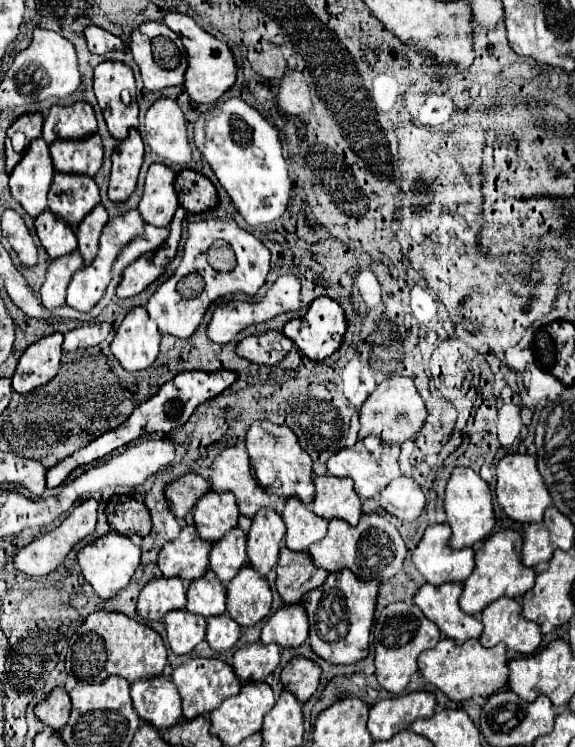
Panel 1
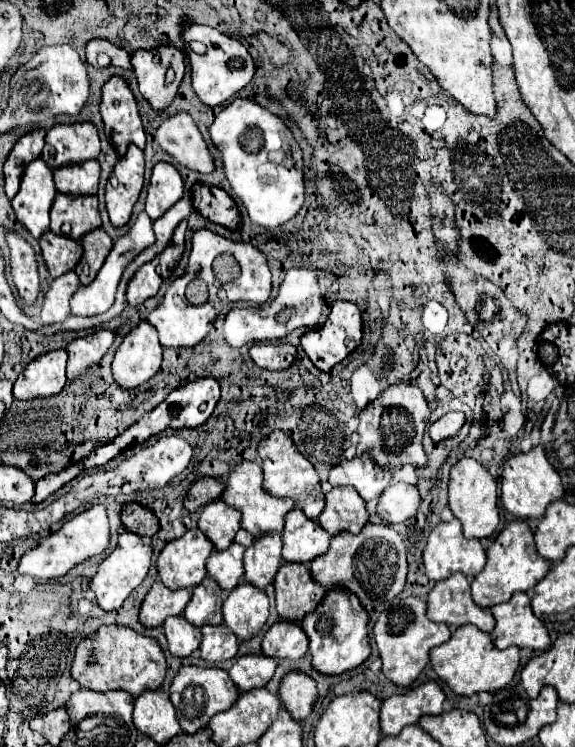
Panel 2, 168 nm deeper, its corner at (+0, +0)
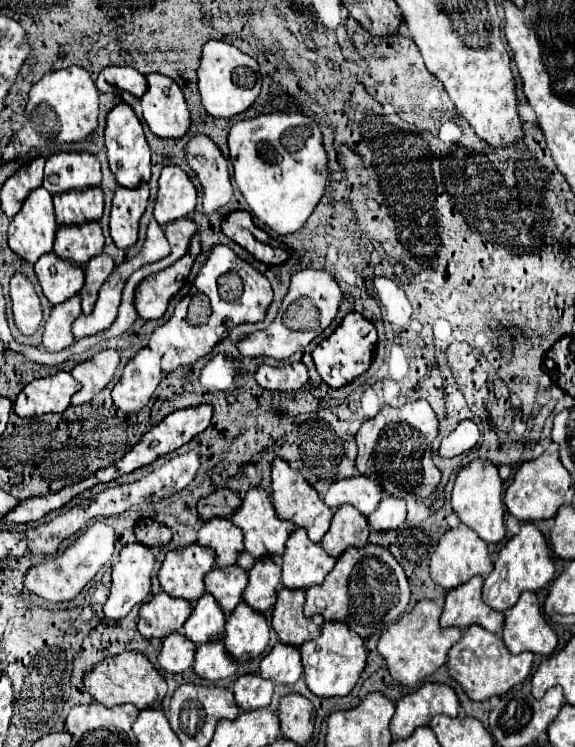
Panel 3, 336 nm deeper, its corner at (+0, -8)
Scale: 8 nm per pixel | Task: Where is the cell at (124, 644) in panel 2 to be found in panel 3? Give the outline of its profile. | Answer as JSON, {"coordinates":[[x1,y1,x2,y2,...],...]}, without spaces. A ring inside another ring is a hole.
{"coordinates":[[132,651,108,657,104,663,96,665,90,673,86,673,84,685,94,697,94,701,98,701,104,707,132,703,138,709,160,709,162,699,168,691,164,677,154,669,154,665,144,655]]}

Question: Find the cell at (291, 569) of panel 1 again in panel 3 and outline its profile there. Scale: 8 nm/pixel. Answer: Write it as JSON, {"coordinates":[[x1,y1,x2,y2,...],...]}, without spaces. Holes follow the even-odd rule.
{"coordinates":[[282,589,272,613,272,627,280,641,300,647,304,641,312,641,322,631,324,617,304,615,304,591]]}

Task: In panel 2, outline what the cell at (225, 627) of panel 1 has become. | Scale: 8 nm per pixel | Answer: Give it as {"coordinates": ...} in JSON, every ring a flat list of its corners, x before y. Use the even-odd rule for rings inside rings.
{"coordinates":[[206,625,202,627,202,645,200,655,206,661,218,663,224,659,232,659,238,651,238,639,230,629,222,625]]}

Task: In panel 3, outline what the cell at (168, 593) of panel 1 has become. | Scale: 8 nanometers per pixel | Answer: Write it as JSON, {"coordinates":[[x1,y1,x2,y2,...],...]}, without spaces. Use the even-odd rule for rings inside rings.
{"coordinates":[[158,593,140,607,138,631,146,639,166,637,168,633,180,631,190,613,192,605,188,601,172,599,166,593]]}

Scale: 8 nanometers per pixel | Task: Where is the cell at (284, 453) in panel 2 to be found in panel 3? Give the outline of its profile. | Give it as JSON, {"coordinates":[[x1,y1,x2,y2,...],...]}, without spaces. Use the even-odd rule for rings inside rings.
{"coordinates":[[276,459,272,465,272,503,276,509,276,515,284,521,292,521,296,527,306,529,308,537,314,543,320,543,322,537,328,533,330,529,330,521,332,521,332,509,320,499,320,495,316,493,314,487,310,487,306,483,306,479,292,469,286,461]]}

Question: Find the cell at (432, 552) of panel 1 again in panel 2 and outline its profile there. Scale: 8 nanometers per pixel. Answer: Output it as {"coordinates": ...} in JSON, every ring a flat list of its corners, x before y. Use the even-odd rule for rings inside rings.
{"coordinates":[[454,519,450,523,440,523,432,529,432,533,428,537,428,543,424,547,422,559,424,559,424,571,426,571,428,579,432,579,432,581,448,579,454,573,464,573,466,577,472,579,486,565,486,553,480,545,480,541,478,539,466,539,462,535,462,527,460,527,458,519]]}

